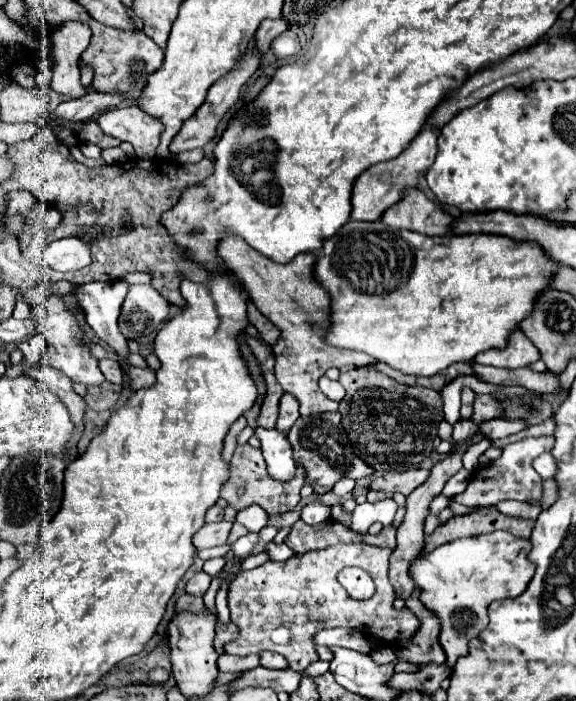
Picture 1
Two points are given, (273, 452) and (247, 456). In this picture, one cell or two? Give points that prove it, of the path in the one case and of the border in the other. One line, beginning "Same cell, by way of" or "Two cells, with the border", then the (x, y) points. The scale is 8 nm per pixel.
Two cells, with the border (260, 448), (263, 452), (268, 472), (276, 480), (282, 482), (290, 481), (293, 478), (293, 473), (295, 473), (295, 461)

